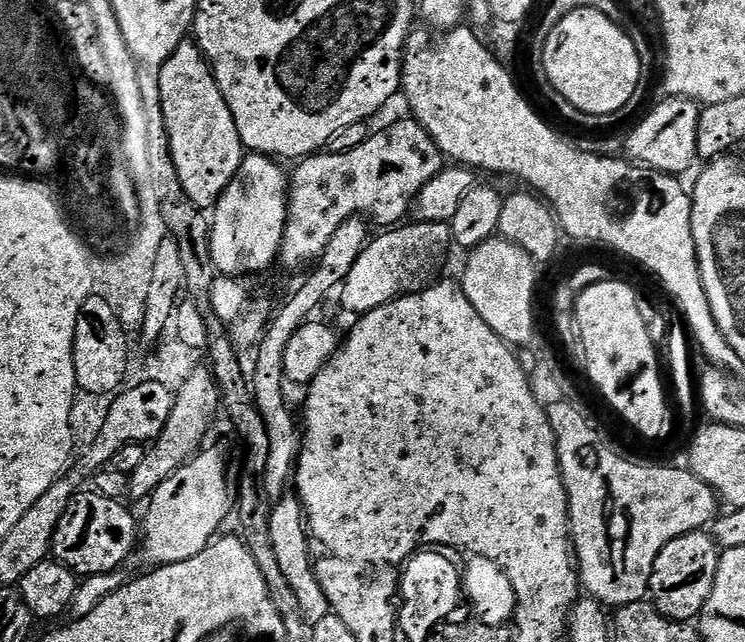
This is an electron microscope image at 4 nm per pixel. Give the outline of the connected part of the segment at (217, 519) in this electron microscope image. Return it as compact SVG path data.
M197 452L174 475L166 478L147 501L148 513L144 520L142 516L138 556L148 566L177 564L207 548L221 531L220 523L228 516L228 486L230 488L230 477L223 458L216 452Z

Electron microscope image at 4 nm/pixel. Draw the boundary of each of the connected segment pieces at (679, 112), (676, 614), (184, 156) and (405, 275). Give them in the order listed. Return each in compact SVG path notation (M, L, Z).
M668 96L661 104L653 103L640 125L627 133L627 159L633 164L653 168L656 172L681 174L686 171L698 160L696 135L701 109L695 100L683 100L680 96Z
M702 530L668 542L654 560L648 583L648 596L656 612L668 620L684 623L697 619L713 590L719 553L711 535Z
M185 42L177 46L168 61L160 65L160 86L164 130L168 132L169 150L184 196L196 208L211 209L226 190L226 186L230 186L234 174L238 174L246 149L240 140L238 130L234 126L234 118L222 98L216 79L212 76L211 67L201 55L198 44Z
M424 220L407 224L379 233L380 236L373 237L358 256L338 290L344 311L361 316L399 296L423 292L435 283L449 250L452 250L451 225Z

